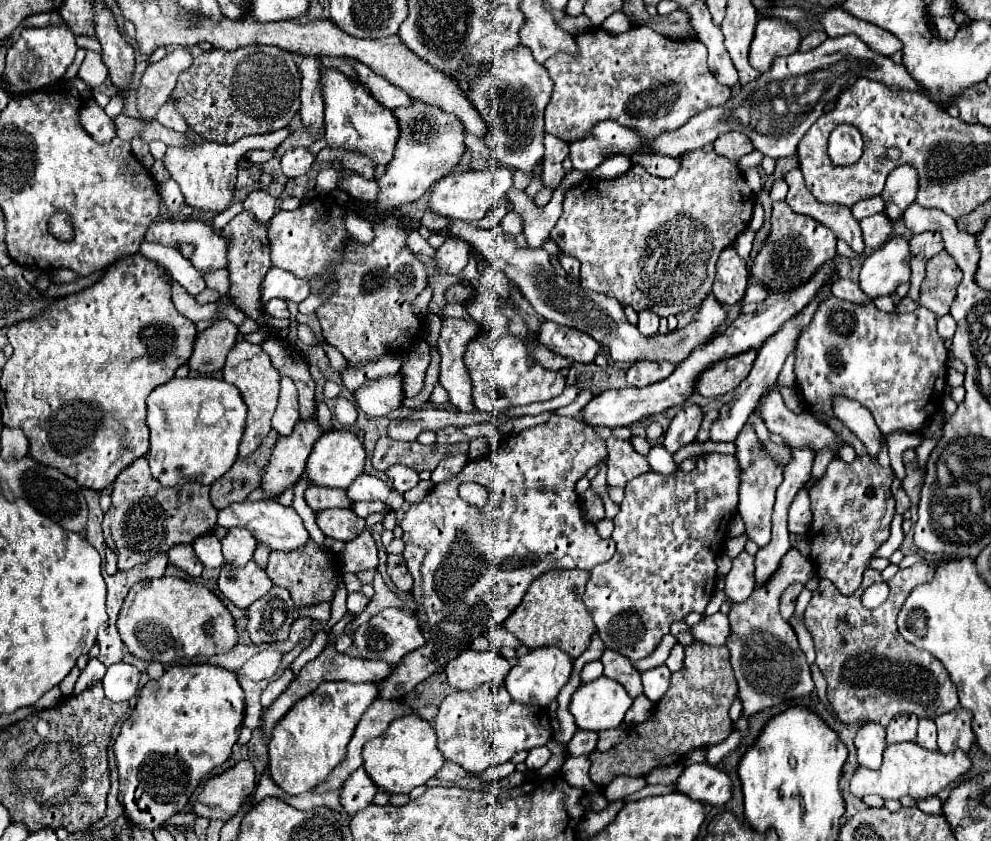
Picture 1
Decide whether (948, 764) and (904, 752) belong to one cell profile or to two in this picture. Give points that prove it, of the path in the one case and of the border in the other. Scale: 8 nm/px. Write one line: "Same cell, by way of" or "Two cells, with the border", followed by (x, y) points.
Same cell, by way of (918, 762)

